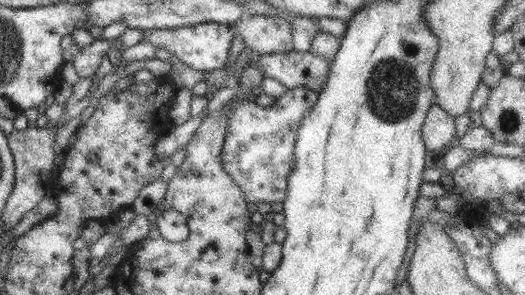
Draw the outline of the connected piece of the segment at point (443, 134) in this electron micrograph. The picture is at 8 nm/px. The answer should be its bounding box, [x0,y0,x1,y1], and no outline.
[422,104,457,151]

